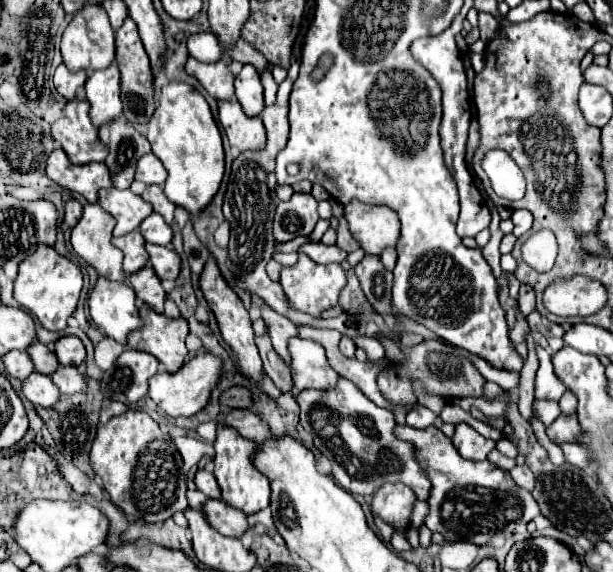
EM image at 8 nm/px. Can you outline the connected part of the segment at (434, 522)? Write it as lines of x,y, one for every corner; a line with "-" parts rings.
395,425
395,437
413,443
415,457
431,481
431,497
427,499
429,513
425,517
425,525
431,531
439,531
447,541
473,541
477,545
485,545
511,521
515,523
519,517
523,517
523,523
529,523
539,515
539,505
535,503
533,495
525,489
519,489
509,471
503,471
489,461
463,459
441,429
433,425
425,429

